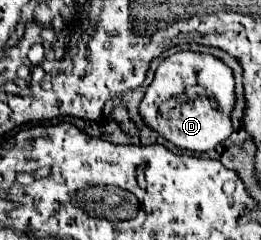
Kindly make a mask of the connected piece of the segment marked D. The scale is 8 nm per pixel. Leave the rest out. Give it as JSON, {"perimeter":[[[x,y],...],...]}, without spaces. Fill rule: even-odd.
{"perimeter":[[[179,51],[159,63],[155,71],[155,79],[147,87],[139,111],[141,111],[141,117],[173,145],[187,151],[203,153],[203,151],[215,149],[233,133],[233,125],[231,125],[233,107],[235,107],[233,71],[221,59],[213,55],[195,53],[195,51]],[[195,83],[201,83],[207,95],[185,99],[175,109],[163,109],[163,103],[167,103],[167,99],[181,95],[181,91],[185,93],[185,89],[189,89]]]}

